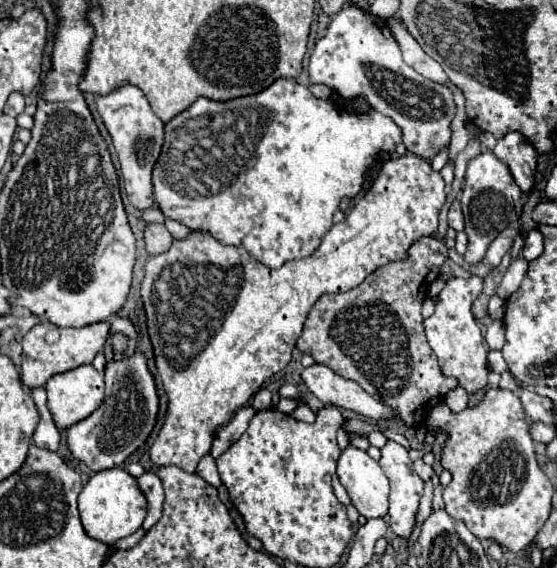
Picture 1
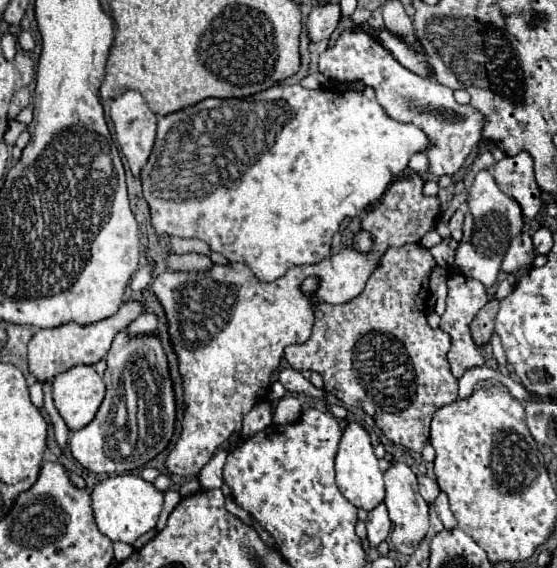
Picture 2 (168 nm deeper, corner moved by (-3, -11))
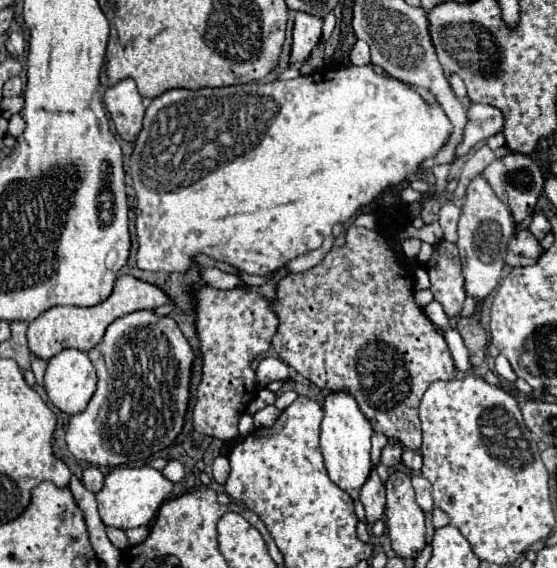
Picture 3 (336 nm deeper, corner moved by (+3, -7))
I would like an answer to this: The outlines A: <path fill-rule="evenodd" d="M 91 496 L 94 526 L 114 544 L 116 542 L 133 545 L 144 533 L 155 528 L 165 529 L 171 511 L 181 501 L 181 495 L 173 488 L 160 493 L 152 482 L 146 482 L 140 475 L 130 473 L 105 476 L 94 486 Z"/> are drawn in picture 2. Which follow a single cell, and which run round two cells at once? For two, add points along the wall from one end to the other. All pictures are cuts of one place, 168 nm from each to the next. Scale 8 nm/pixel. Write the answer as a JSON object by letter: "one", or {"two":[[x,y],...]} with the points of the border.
{"A":{"two":[[164,493],[161,510],[155,527]]}}

